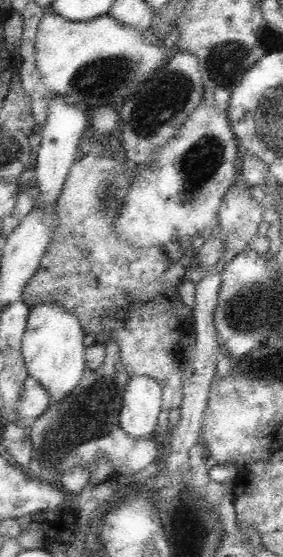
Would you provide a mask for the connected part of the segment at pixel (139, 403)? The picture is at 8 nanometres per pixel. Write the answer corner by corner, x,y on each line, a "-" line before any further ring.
133,376
124,389
119,422
123,432
133,438
150,437
155,434
157,418
162,410
162,389
152,377

